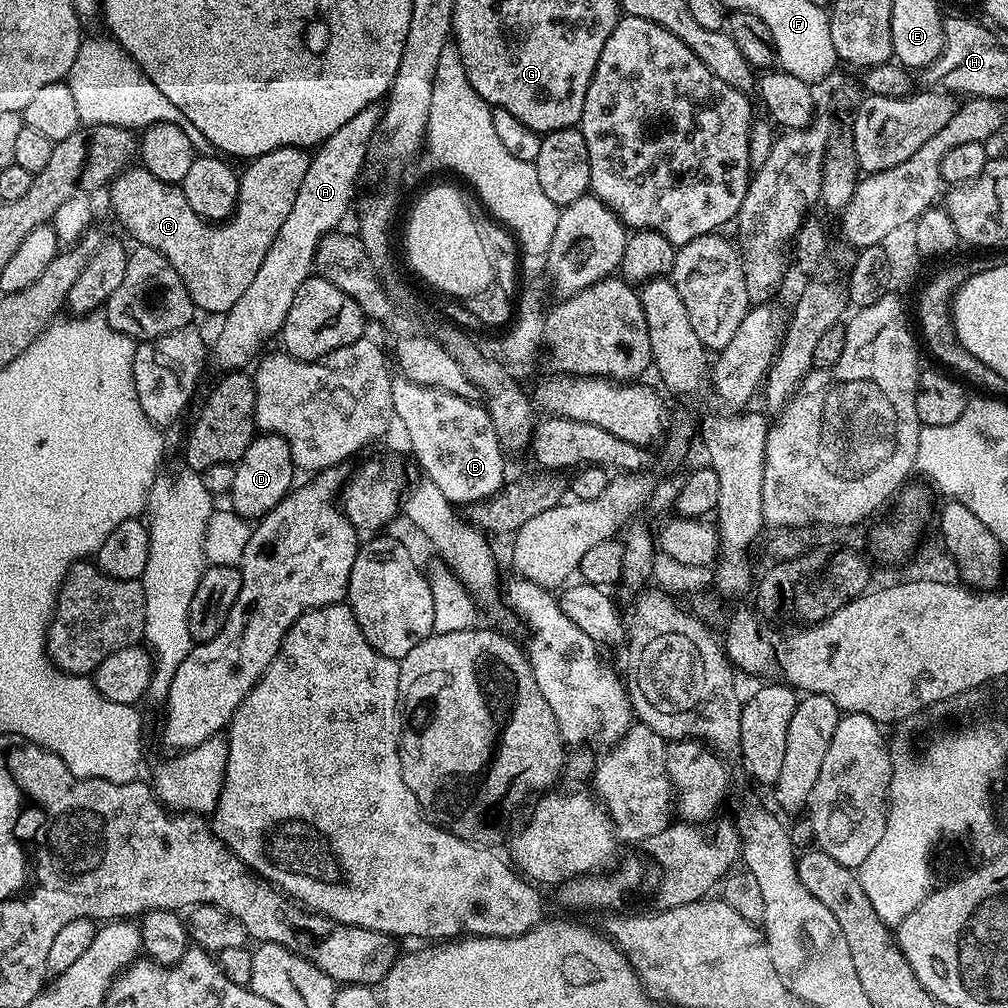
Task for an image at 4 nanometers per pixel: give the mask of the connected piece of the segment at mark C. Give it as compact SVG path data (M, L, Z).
M279 148L270 150L270 154L262 154L251 161L245 172L239 173L240 189L236 211L223 222L203 220L194 210L190 210L190 202L186 202L183 187L167 184L154 174L150 174L142 166L127 168L116 177L110 185L112 192L112 212L120 219L120 224L136 239L137 245L158 250L178 270L178 278L190 290L190 298L197 309L203 312L229 312L242 298L242 294L254 282L254 274L262 266L266 252L274 246L274 238L278 238L278 230L282 230L282 222L286 222L286 214L290 214L290 206L294 206L294 198L298 194L298 186L302 186L302 178L306 178L306 170L312 161L311 155L302 148Z

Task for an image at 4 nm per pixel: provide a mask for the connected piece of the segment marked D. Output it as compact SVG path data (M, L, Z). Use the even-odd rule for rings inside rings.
M273 432L257 435L250 442L246 454L242 454L242 458L236 461L235 465L236 473L230 493L230 499L232 499L230 508L243 520L249 522L260 520L267 512L274 510L274 506L278 506L278 502L282 502L282 498L287 496L294 487L294 481L292 481L294 465L290 446L286 438L275 436Z

